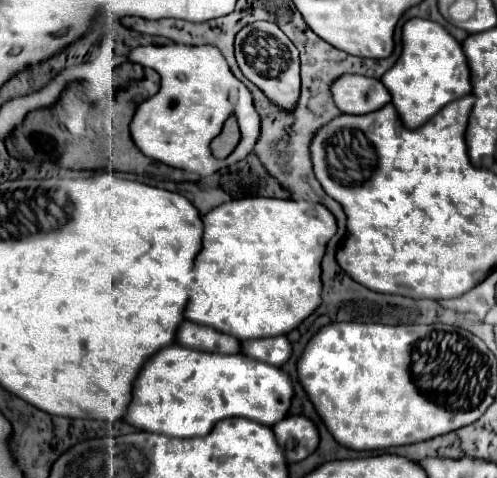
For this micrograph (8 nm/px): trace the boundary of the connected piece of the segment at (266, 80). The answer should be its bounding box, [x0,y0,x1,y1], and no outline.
[235,22,301,114]

